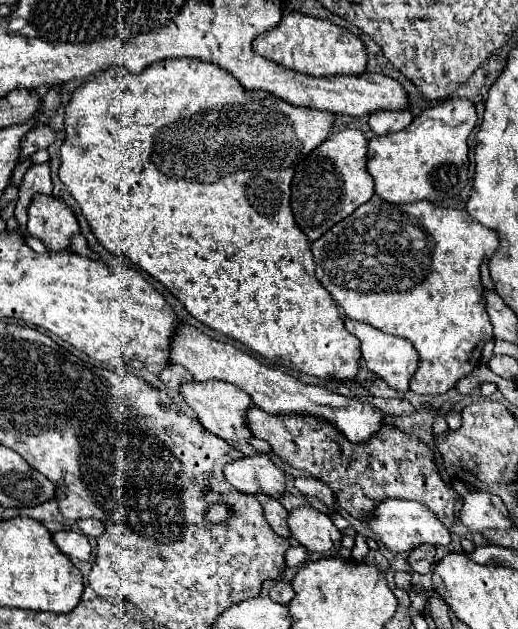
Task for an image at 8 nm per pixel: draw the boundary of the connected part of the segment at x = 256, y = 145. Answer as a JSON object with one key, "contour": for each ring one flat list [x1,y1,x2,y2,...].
{"contour":[[160,60,144,68,140,74,128,74,128,70,122,66,108,68,100,76,78,86,72,94,70,104,66,106,66,140,60,148,58,178,64,182,72,198,80,204,82,214,86,216,96,240,116,256,130,258,136,266,162,282,196,320,232,340,242,342,270,362,288,362,298,372,326,380,352,380,360,368,360,340,356,340,346,330,332,296,322,288,322,284,318,284,314,276,310,242,296,226,290,210,290,184,294,168,316,146,320,146,326,136,330,136,334,118,336,116,326,110,294,106,272,94,246,90,228,72,202,60]]}

